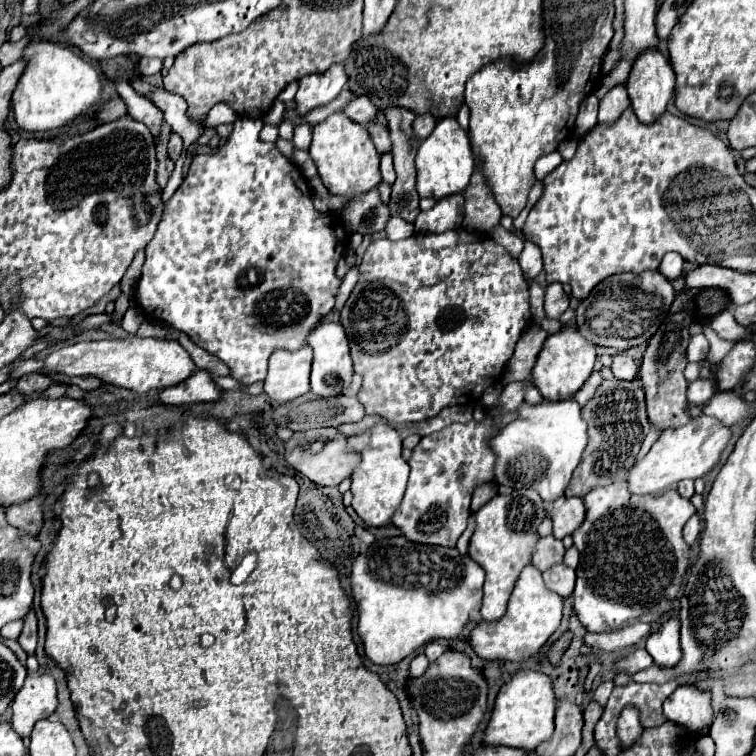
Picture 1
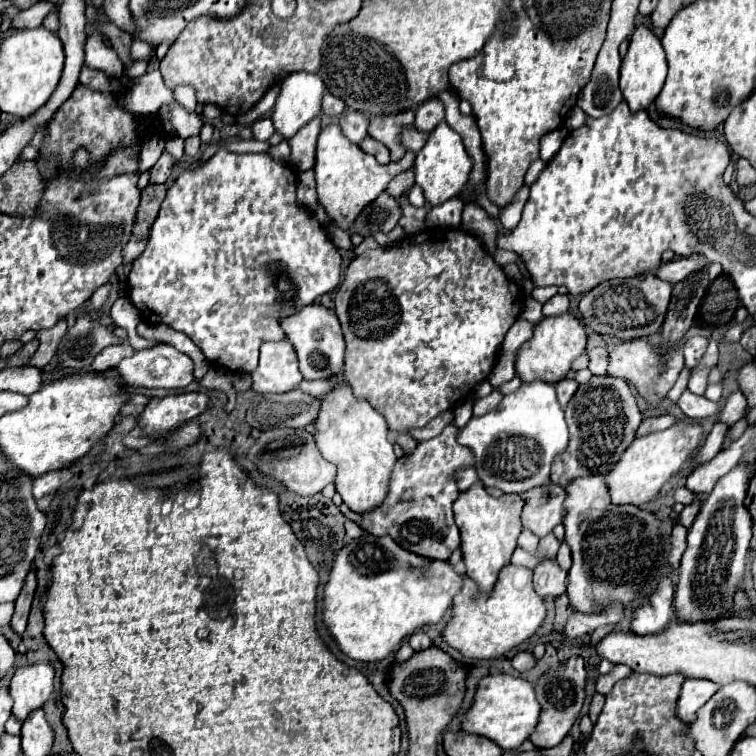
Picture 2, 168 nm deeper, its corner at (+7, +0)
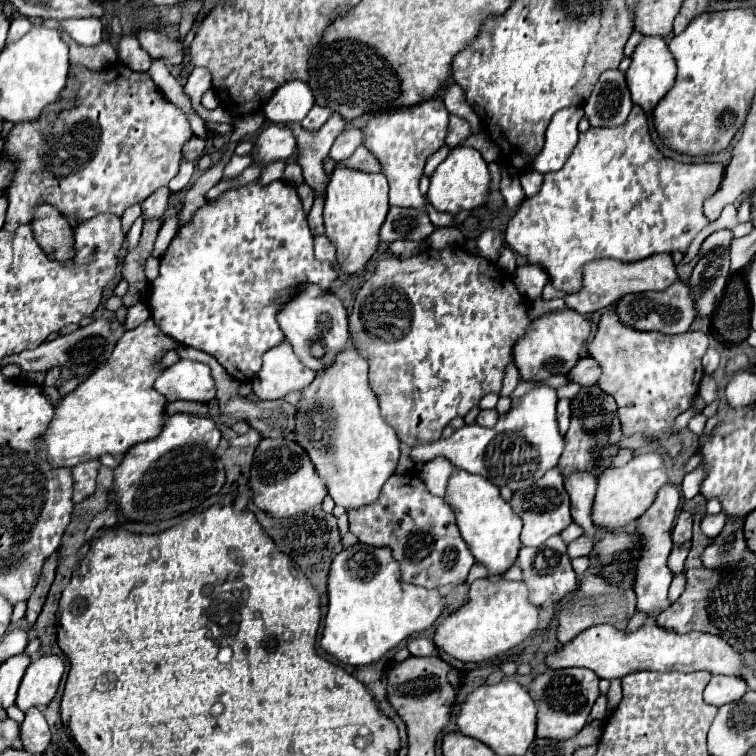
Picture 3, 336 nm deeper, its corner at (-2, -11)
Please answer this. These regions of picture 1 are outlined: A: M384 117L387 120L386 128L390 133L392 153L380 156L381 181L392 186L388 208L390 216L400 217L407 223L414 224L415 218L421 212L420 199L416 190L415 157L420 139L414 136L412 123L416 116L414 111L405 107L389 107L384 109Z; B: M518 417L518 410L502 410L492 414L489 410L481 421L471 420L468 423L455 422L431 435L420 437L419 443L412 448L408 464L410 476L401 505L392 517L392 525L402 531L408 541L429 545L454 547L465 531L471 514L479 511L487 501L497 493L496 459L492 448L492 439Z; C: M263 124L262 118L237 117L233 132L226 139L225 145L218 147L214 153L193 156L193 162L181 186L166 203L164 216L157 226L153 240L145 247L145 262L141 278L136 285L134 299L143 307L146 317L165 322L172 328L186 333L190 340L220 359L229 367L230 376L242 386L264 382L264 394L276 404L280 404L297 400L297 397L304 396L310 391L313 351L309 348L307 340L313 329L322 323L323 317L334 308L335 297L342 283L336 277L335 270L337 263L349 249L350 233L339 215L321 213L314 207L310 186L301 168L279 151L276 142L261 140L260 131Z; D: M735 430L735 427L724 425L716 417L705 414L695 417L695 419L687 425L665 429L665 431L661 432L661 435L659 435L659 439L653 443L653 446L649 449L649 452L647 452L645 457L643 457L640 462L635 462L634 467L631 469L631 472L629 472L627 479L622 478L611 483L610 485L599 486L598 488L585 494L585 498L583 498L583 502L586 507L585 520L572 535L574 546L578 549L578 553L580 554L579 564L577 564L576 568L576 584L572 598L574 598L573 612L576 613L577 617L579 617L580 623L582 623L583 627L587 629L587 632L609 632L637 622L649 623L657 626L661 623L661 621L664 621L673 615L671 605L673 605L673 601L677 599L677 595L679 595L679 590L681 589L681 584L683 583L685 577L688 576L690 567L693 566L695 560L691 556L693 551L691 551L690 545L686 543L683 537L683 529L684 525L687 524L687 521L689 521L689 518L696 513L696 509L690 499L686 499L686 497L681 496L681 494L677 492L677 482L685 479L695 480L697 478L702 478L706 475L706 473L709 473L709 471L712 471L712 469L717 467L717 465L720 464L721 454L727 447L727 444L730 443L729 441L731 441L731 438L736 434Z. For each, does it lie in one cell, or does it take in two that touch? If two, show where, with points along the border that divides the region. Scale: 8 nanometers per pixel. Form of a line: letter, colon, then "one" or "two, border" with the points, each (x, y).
A: two, border (392, 153), (395, 172), (395, 180), (392, 186)
B: two, border (495, 482), (481, 484), (473, 491), (469, 506), (472, 513)
C: two, border (306, 344), (295, 350), (279, 348), (275, 351), (268, 358), (264, 381)
D: two, border (627, 479), (628, 488), (636, 493), (660, 493), (671, 487), (675, 488)

